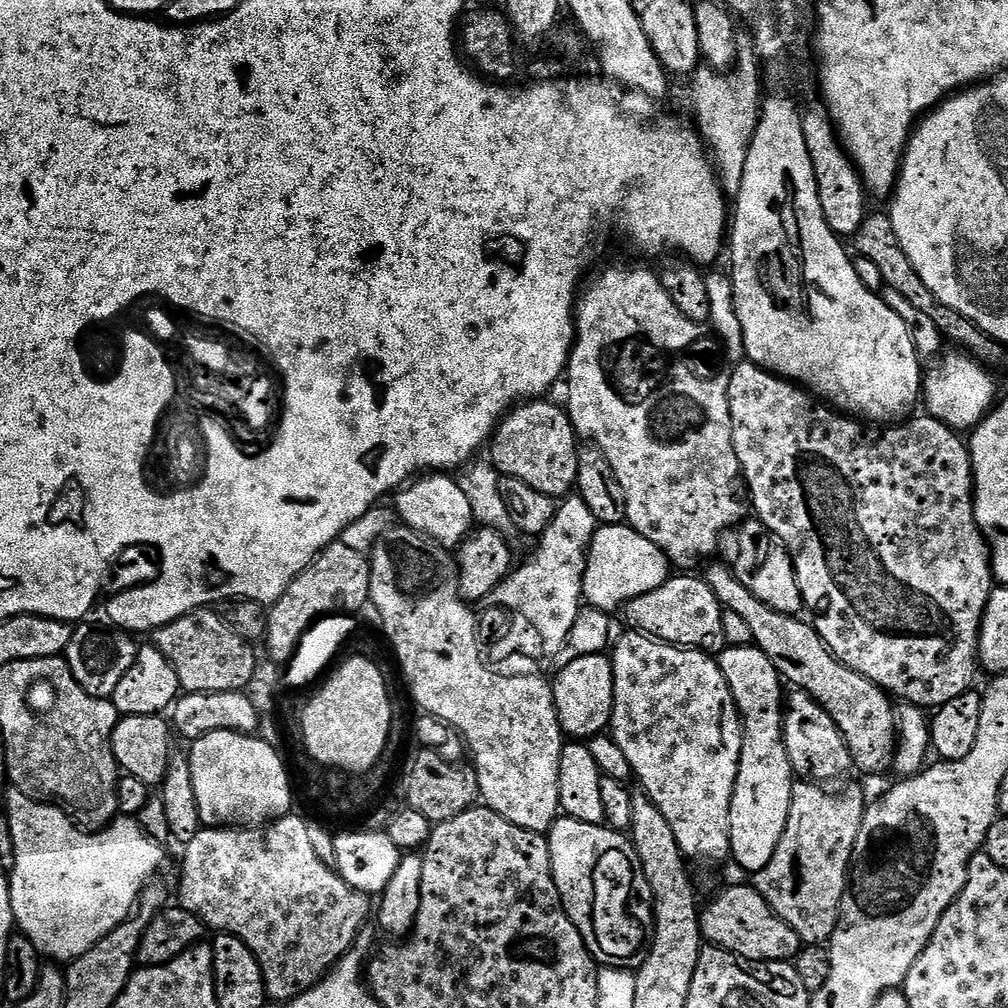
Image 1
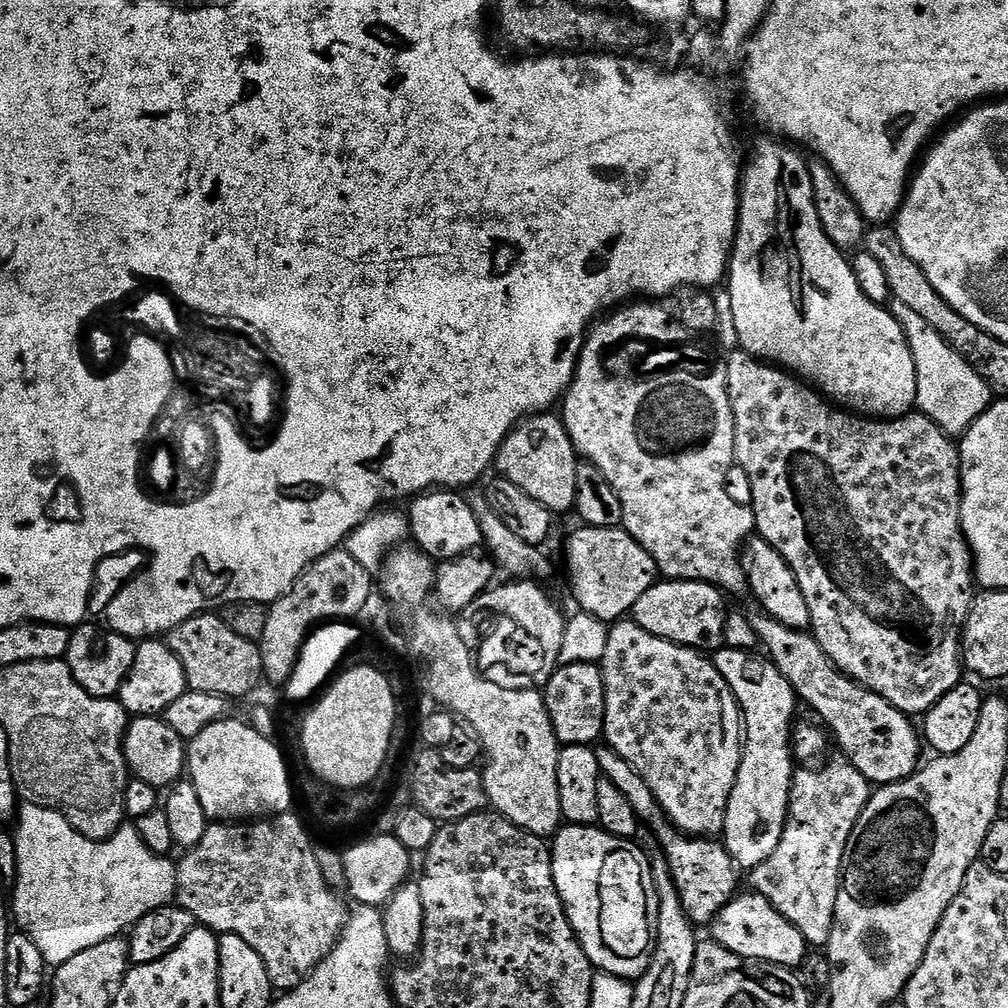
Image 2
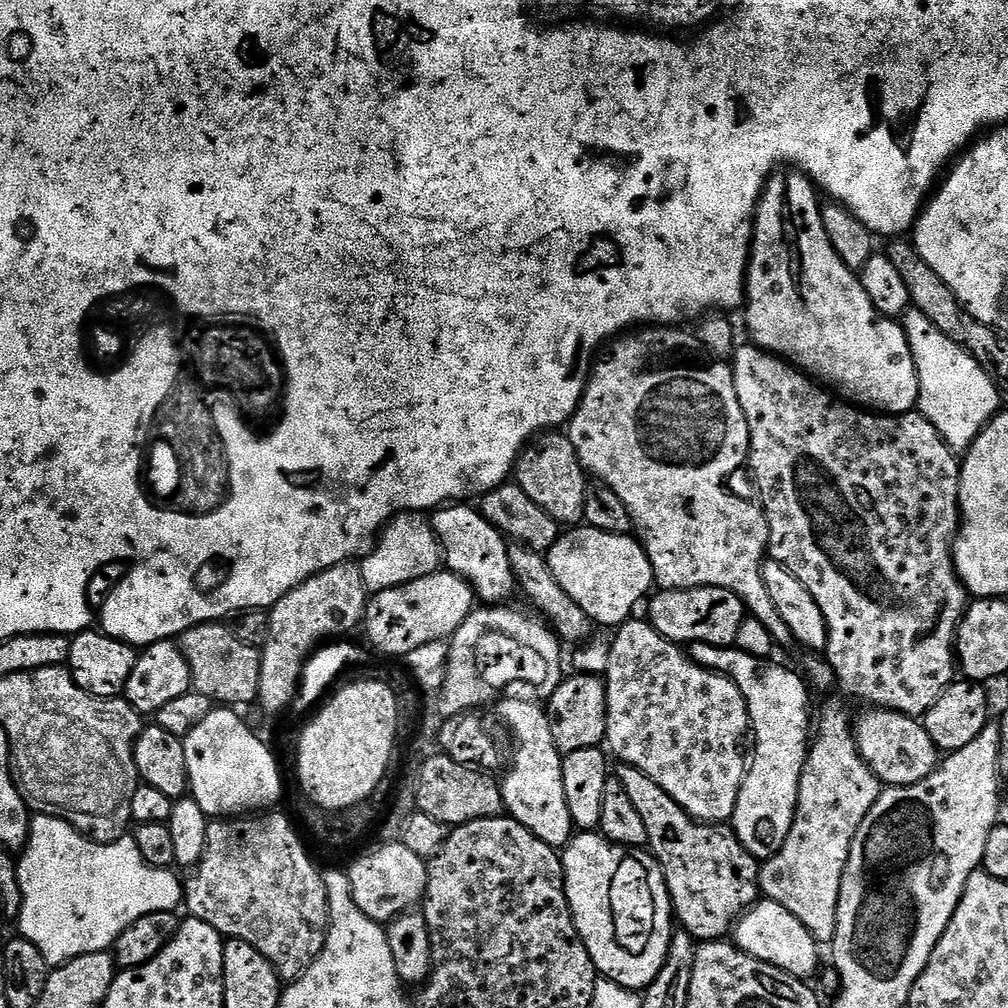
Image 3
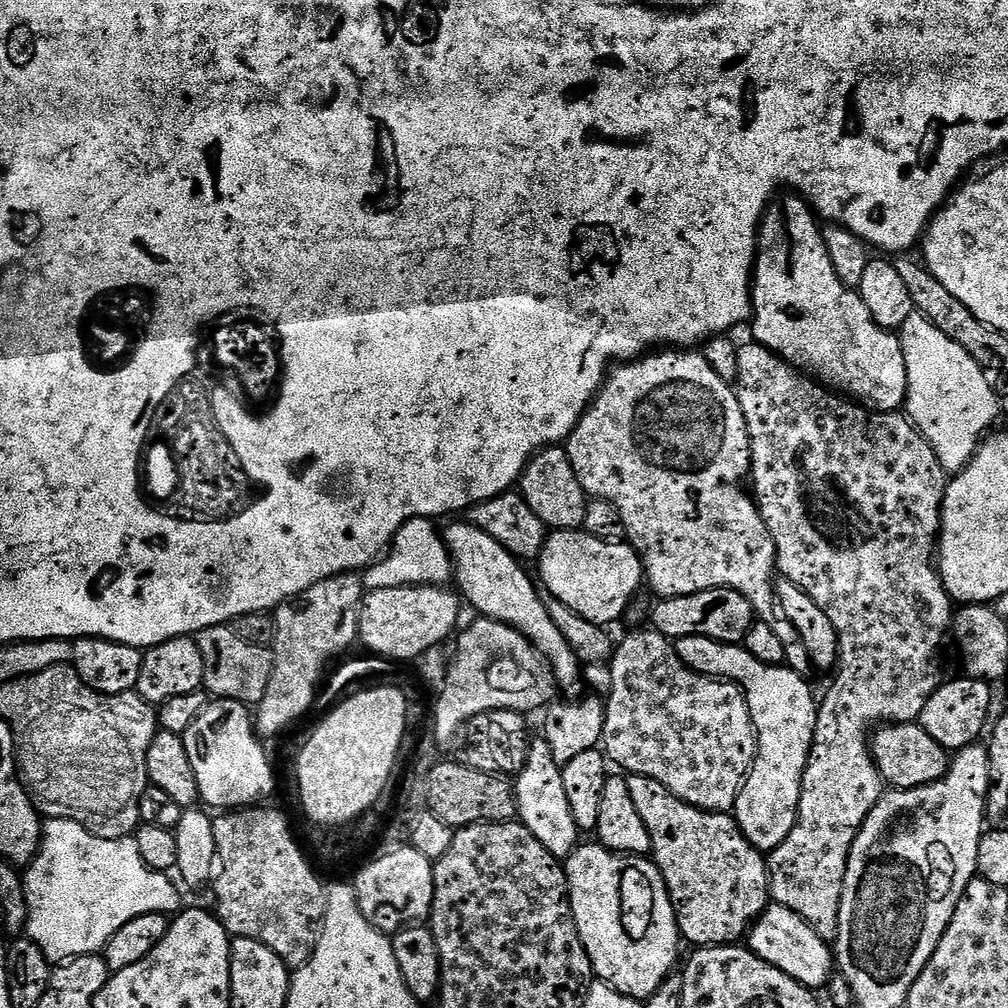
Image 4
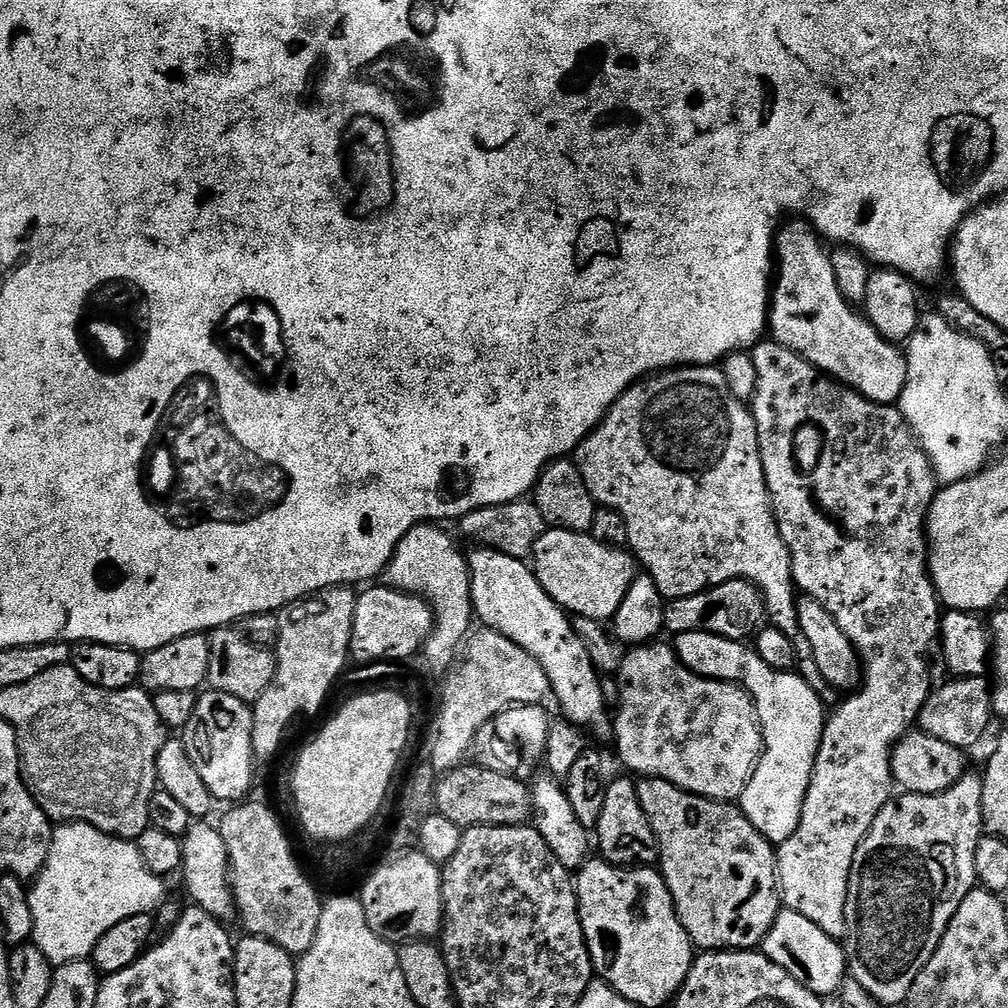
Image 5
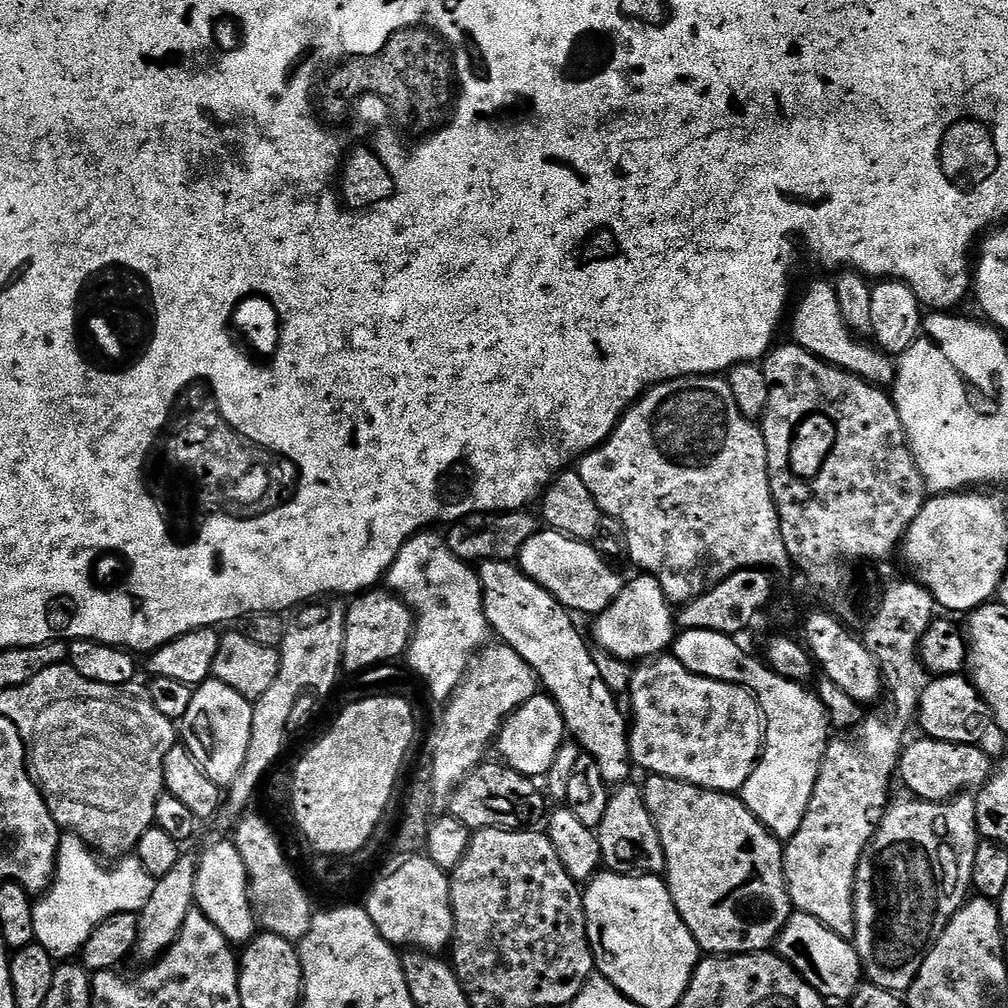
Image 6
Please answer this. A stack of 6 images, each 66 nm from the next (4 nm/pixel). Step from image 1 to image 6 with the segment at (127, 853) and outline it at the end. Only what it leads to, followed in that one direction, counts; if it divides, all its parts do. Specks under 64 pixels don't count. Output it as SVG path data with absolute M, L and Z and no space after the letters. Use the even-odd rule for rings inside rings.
M61 835L52 884L32 905L35 943L44 947L57 962L67 961L80 953L86 946L86 938L90 938L106 918L123 912L139 914L146 902L150 902L150 894L154 894L156 880L146 874L146 866L142 866L140 860L124 858L108 866L112 868L103 868L99 862L97 853L80 837Z

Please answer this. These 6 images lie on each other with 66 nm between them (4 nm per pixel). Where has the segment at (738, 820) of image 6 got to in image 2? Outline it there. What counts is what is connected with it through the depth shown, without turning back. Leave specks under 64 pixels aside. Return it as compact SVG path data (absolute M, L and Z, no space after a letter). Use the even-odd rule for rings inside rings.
M607 746L597 747L596 757L603 779L614 782L614 786L618 786L622 794L626 794L630 806L634 806L638 818L646 825L647 831L649 828L656 835L661 848L659 851L668 862L672 880L693 925L711 925L717 914L731 903L738 892L736 883L739 882L741 873L732 855L728 853L723 843L712 838L693 838L669 822L668 816L654 798L650 786L646 786L646 778L642 778L642 774L638 774L638 770L634 770L634 766L630 766L630 762L626 762L626 758L619 756L614 749Z

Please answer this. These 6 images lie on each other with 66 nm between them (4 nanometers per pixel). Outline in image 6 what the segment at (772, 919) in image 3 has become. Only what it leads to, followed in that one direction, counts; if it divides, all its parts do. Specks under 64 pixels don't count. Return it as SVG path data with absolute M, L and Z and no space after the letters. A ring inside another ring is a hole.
M793 911L780 931L774 945L775 951L820 996L832 1000L847 1001L862 983L860 959L852 940L843 940L834 930L822 922L810 918L810 914Z

